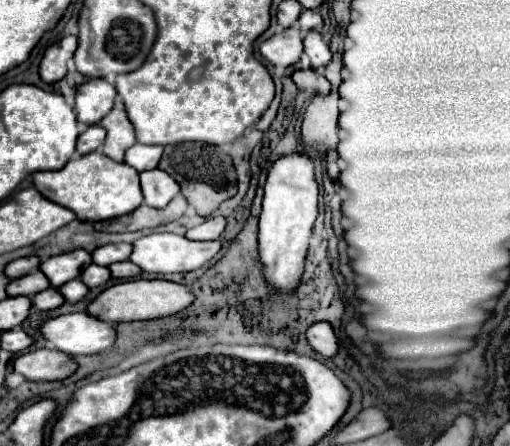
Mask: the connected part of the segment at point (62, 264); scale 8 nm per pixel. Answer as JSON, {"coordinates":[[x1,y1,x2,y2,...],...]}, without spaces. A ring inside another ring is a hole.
{"coordinates":[[72,250,58,256,50,256,40,262,40,272,50,280,52,286,62,286,74,278,92,262,86,250]]}

